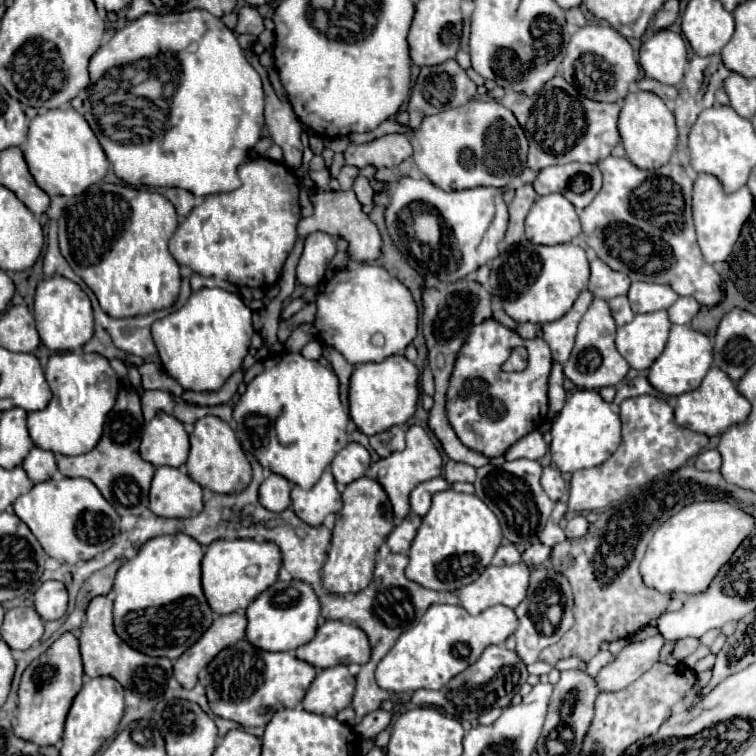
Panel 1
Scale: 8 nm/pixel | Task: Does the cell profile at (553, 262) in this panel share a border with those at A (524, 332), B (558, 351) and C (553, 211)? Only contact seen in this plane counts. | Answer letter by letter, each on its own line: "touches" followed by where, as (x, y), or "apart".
A: touches (530, 321)
B: touches (567, 310)
C: touches (551, 244)

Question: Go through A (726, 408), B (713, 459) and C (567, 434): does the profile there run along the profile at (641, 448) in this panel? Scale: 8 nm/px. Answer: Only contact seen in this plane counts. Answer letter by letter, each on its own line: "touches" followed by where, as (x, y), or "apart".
A: touches (687, 427)
B: touches (699, 452)
C: touches (611, 454)

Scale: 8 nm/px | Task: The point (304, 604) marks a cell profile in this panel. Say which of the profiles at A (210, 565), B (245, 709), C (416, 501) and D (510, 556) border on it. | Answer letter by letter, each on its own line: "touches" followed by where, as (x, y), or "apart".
A: touches (260, 593)
B: touches (266, 649)
C: apart
D: apart

